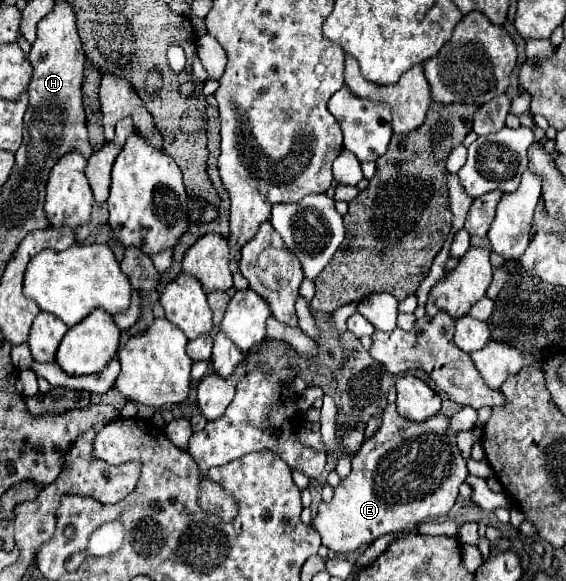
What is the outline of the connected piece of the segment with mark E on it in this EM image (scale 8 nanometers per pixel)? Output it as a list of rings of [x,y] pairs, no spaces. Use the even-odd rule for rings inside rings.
[[[387,405],[383,411],[381,429],[367,439],[359,453],[353,457],[353,469],[349,477],[345,477],[337,487],[335,495],[329,503],[319,503],[317,517],[313,519],[313,527],[323,539],[323,545],[335,553],[353,553],[363,545],[371,545],[375,539],[389,533],[403,533],[419,527],[423,521],[439,521],[449,515],[453,509],[459,485],[467,477],[467,465],[457,449],[457,433],[451,431],[449,419],[439,413],[421,423],[409,423],[399,417],[395,405]]]

